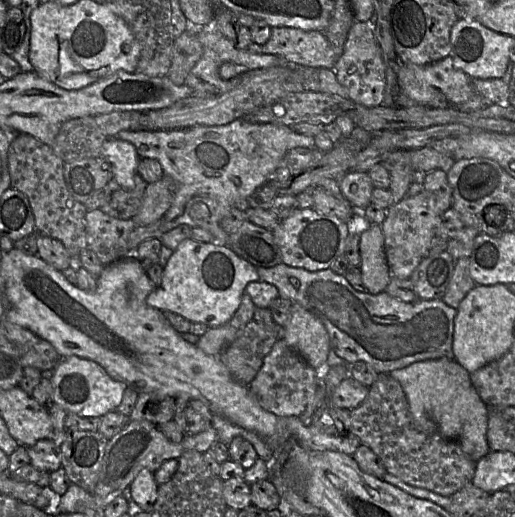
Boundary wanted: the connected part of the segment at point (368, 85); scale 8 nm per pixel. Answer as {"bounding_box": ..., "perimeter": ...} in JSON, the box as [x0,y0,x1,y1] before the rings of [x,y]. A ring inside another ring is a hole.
{"bounding_box":[333,22,386,107],"perimeter":[[[353,22],[347,35],[343,53],[333,70],[338,82],[347,89],[349,99],[366,107],[381,106],[385,92],[386,64],[369,23]]]}

